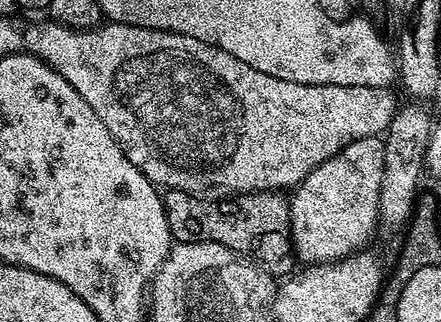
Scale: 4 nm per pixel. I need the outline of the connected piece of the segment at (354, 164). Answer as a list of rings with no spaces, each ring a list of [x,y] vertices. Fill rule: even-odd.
[[[371,136],[352,140],[338,154],[322,162],[309,172],[300,184],[295,185],[288,202],[288,227],[292,230],[291,247],[301,265],[333,264],[345,256],[367,249],[368,239],[378,229],[380,218],[380,191],[382,190],[382,170],[384,169],[384,141]]]

